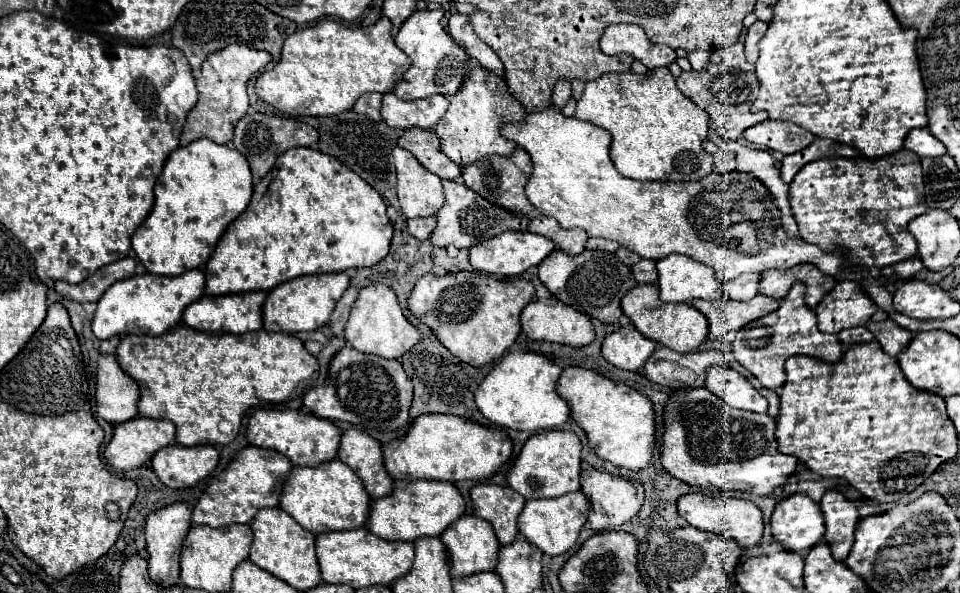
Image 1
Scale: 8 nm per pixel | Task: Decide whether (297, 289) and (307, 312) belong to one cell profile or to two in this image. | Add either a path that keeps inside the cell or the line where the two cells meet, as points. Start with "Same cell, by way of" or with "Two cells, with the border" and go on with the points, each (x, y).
Same cell, by way of (301, 301)

